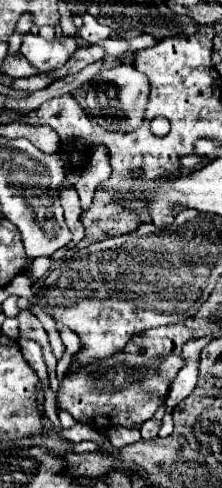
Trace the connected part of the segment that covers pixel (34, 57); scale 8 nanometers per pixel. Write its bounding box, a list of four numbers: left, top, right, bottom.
[21,33,75,73]

